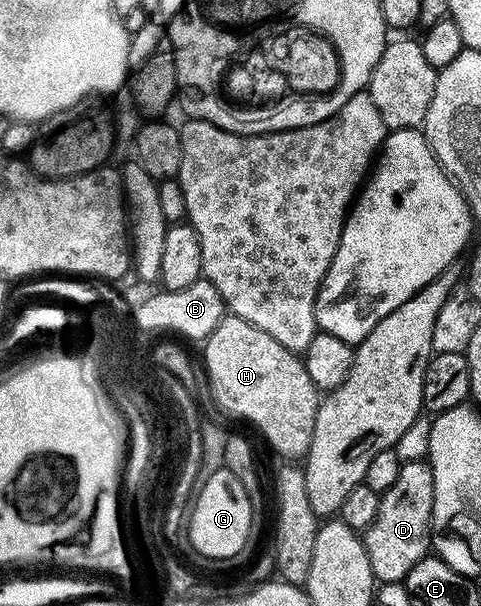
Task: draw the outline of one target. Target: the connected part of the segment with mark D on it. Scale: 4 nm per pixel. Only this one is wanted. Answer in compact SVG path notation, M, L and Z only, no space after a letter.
M429 460L403 461L400 467L400 476L388 491L382 494L380 511L364 534L368 563L372 563L375 582L405 582L408 571L416 567L431 552L432 549L432 522L434 520L434 476Z

